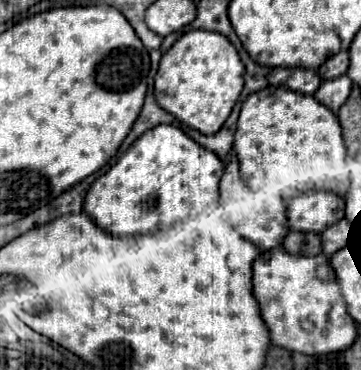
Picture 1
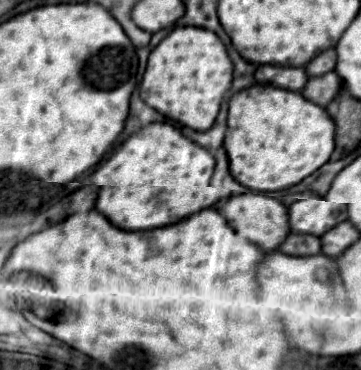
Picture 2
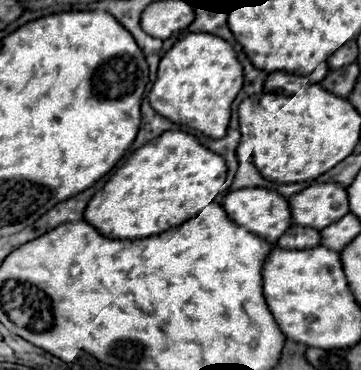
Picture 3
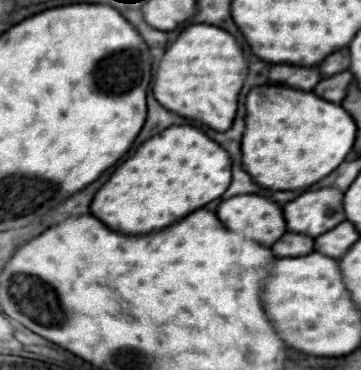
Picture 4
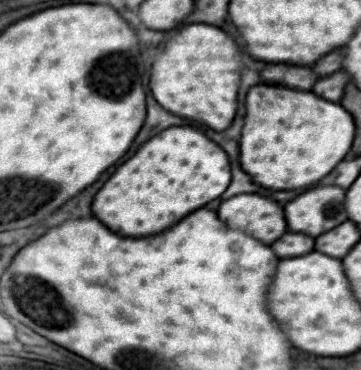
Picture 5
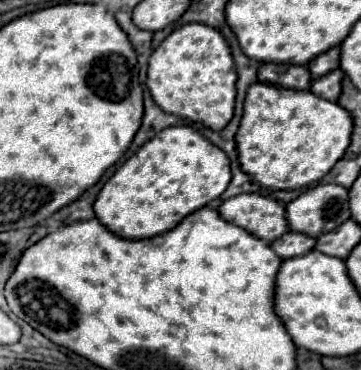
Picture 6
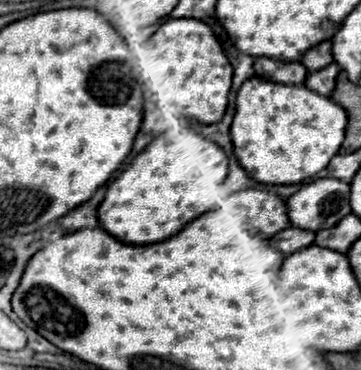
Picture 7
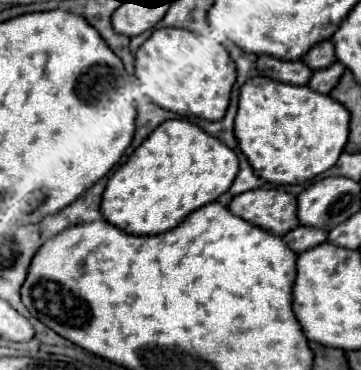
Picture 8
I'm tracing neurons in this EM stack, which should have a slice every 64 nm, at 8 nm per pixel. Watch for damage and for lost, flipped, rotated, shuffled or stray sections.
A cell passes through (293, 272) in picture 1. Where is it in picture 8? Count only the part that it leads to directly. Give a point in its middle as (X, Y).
(334, 301)

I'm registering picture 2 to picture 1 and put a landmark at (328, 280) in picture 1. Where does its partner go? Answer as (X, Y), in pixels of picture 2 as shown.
(327, 282)

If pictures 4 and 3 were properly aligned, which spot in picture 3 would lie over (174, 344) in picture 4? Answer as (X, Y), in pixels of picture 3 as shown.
(180, 336)

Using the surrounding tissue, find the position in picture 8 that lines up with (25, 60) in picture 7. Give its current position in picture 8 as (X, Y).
(17, 61)

